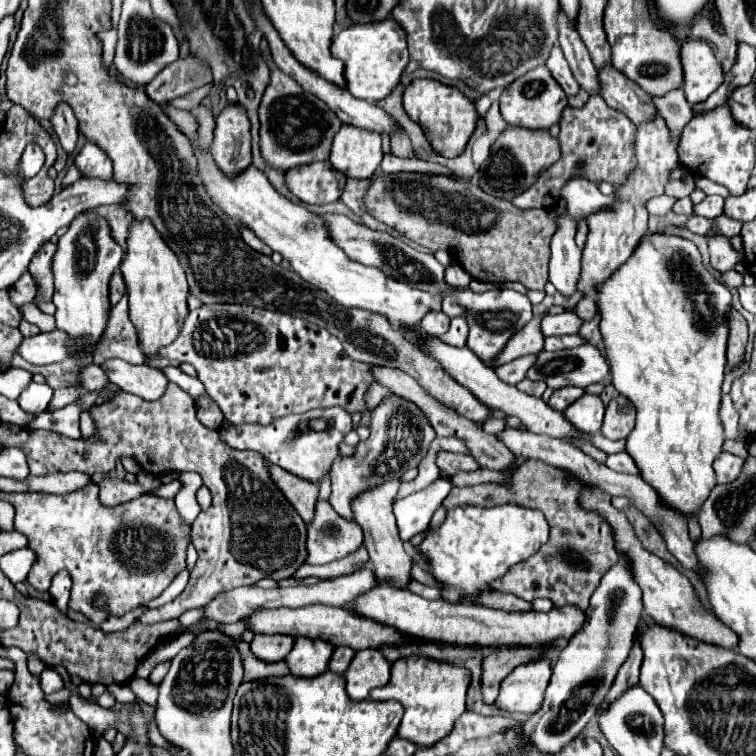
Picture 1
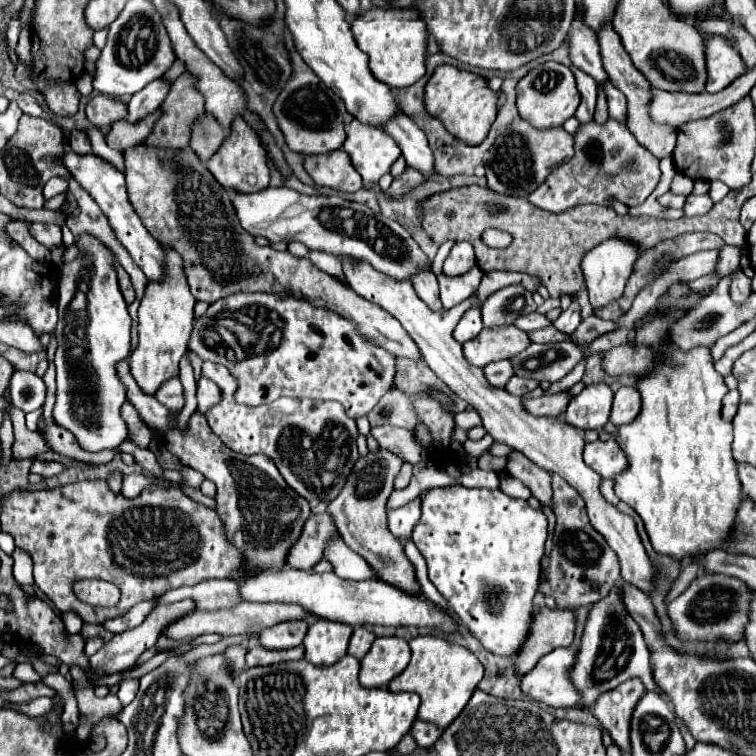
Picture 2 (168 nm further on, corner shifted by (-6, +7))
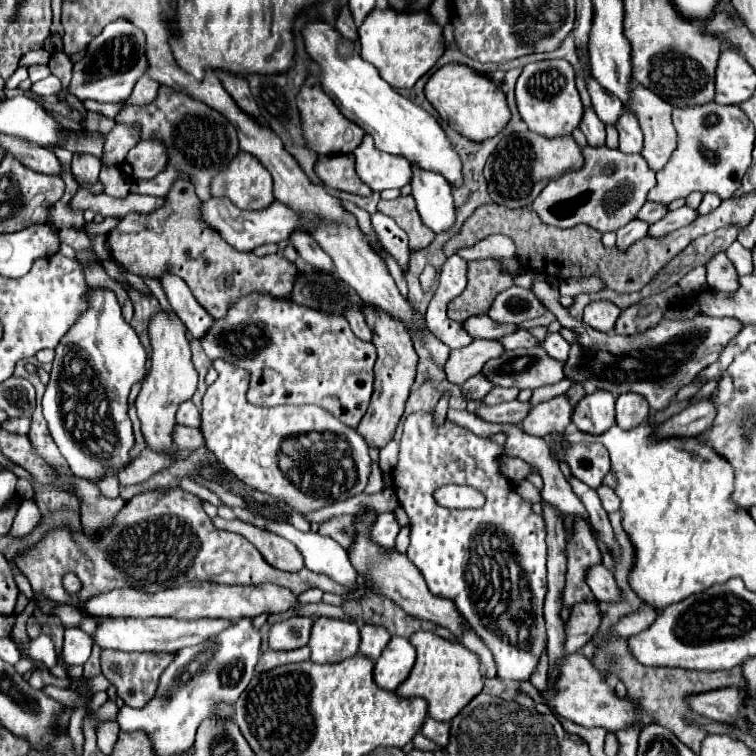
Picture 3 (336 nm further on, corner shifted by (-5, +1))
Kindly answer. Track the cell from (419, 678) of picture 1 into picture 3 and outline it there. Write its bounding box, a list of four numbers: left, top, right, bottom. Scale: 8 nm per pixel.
[395,632,483,720]

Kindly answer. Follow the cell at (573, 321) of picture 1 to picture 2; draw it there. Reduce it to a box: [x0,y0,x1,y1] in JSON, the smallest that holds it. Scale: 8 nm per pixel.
[514,312,550,332]

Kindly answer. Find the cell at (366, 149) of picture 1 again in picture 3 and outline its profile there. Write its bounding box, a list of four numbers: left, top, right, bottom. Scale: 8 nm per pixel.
[353,134,411,192]

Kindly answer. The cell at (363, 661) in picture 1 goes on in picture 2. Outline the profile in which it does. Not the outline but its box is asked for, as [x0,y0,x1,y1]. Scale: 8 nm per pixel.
[360,636,410,688]

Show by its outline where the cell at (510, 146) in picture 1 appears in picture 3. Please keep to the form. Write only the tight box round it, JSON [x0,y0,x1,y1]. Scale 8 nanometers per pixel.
[485,132,583,208]

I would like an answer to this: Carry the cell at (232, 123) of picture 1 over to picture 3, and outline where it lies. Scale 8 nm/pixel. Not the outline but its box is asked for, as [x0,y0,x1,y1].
[211,150,273,210]

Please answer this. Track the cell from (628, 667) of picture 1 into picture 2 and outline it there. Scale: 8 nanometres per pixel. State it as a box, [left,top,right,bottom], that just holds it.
[590,678,644,752]

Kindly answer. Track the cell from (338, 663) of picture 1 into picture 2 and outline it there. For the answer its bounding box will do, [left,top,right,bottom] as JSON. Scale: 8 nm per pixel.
[348,628,376,658]

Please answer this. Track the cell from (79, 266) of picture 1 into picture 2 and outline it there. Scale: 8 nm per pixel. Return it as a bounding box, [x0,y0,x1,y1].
[52,236,132,452]

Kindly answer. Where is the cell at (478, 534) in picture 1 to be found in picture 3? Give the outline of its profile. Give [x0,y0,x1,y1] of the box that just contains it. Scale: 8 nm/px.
[393,412,547,682]

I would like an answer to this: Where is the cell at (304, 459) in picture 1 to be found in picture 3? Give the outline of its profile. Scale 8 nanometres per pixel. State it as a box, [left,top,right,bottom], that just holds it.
[201,362,371,514]

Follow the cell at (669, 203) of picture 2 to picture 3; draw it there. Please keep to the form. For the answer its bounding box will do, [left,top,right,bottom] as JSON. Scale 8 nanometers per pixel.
[637,202,669,224]

